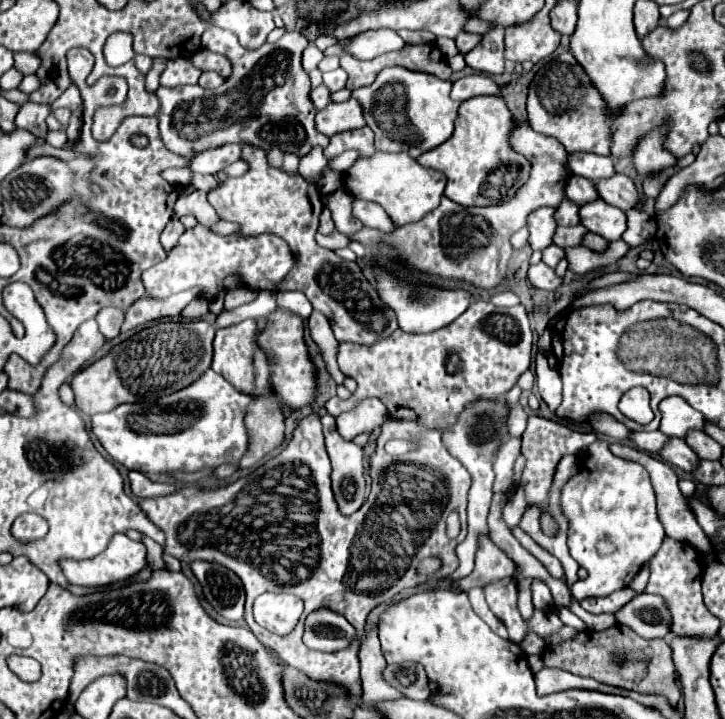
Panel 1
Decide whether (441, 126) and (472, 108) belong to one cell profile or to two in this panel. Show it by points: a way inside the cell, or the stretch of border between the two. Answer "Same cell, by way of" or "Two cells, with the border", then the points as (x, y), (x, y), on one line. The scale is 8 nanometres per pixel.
Two cells, with the border (417, 160), (423, 153), (432, 151), (435, 147), (438, 147), (441, 143), (452, 137), (461, 102)

